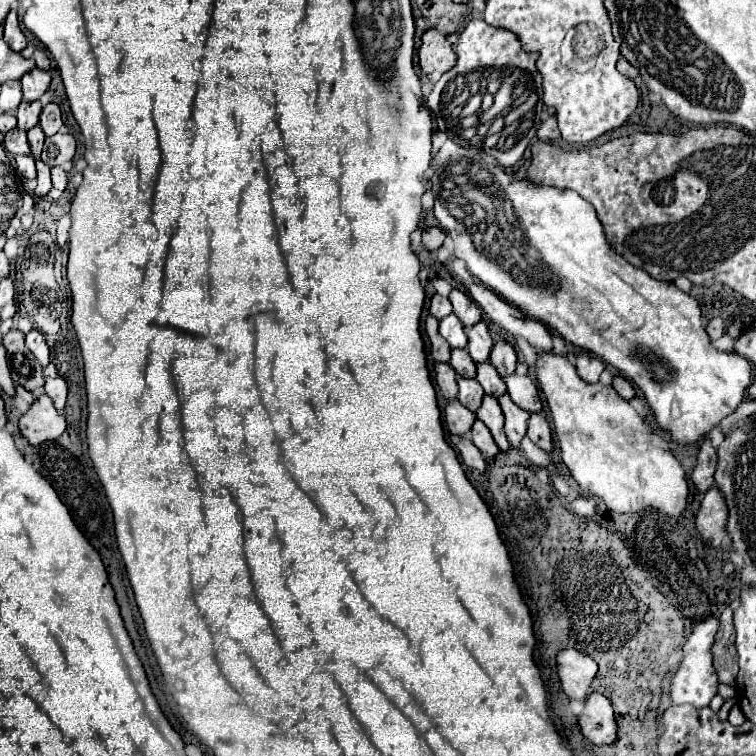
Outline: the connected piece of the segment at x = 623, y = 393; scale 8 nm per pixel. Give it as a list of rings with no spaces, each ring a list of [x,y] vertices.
[[[615,376],[613,378],[613,388],[617,390],[617,394],[625,400],[633,400],[635,398],[635,388],[631,386],[629,380],[625,380],[623,376]]]

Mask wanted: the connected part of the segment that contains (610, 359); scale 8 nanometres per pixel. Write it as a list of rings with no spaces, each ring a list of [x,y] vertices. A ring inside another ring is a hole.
[[[455,142],[443,144],[443,148],[441,148],[441,150],[437,152],[437,156],[435,156],[433,168],[435,168],[435,172],[437,172],[439,178],[441,178],[441,194],[439,194],[439,198],[435,200],[435,218],[439,220],[439,226],[441,226],[441,228],[451,236],[451,240],[455,242],[455,256],[467,262],[469,272],[471,272],[475,278],[479,278],[485,286],[493,288],[493,292],[497,292],[499,296],[503,296],[507,302],[511,302],[513,306],[517,306],[519,310],[523,310],[527,316],[531,316],[531,318],[535,318],[535,320],[539,320],[539,322],[545,322],[545,324],[553,326],[553,330],[559,332],[561,338],[565,338],[567,342],[571,342],[571,344],[575,344],[575,346],[579,346],[579,348],[585,348],[585,350],[593,352],[597,358],[603,358],[607,364],[611,364],[611,366],[617,368],[619,372],[627,374],[629,380],[633,380],[635,386],[645,394],[645,400],[647,400],[647,404],[651,406],[657,424],[659,424],[663,430],[669,430],[669,434],[671,434],[671,438],[673,438],[675,442],[679,442],[679,444],[693,444],[693,442],[701,440],[709,430],[717,428],[719,422],[721,422],[725,416],[733,414],[735,408],[743,402],[745,390],[747,390],[747,386],[751,384],[751,364],[749,364],[745,358],[737,356],[737,354],[717,352],[717,350],[711,346],[709,336],[707,336],[707,332],[703,332],[703,326],[701,326],[701,308],[699,308],[699,304],[697,304],[697,300],[695,300],[693,296],[681,292],[673,282],[661,282],[661,280],[651,278],[645,270],[639,270],[639,268],[631,266],[627,260],[623,260],[621,256],[617,256],[617,254],[611,250],[611,246],[607,246],[607,240],[603,238],[601,222],[597,220],[597,214],[595,214],[595,208],[593,208],[587,200],[583,200],[583,198],[581,198],[579,194],[575,194],[573,190],[543,188],[543,186],[535,186],[535,184],[531,184],[531,182],[527,182],[527,180],[515,180],[515,178],[513,178],[511,174],[507,174],[501,166],[497,166],[497,164],[493,164],[493,162],[487,162],[487,160],[485,160],[485,166],[483,166],[483,160],[481,160],[481,158],[477,158],[477,156],[471,158],[471,156],[465,152],[465,148],[461,148],[461,146],[455,144]],[[507,200],[511,200],[511,204],[515,206],[515,214],[517,214],[519,222],[515,222],[515,220],[507,222]],[[533,246],[543,254],[543,262],[545,262],[547,266],[543,266],[543,264],[537,266],[537,264],[527,262],[527,252],[529,252]],[[515,280],[519,280],[521,284],[531,284],[531,286],[543,288],[543,290],[535,290],[535,288],[531,288],[531,286],[519,286],[519,282],[515,282]],[[651,362],[653,362],[653,364],[663,364],[663,368],[665,368],[665,372],[667,372],[665,378],[657,376],[657,368],[651,368]]]

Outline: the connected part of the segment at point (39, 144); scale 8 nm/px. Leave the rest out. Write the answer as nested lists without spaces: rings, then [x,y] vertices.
[[[39,126],[27,130],[27,140],[29,140],[29,146],[31,146],[31,156],[33,156],[35,160],[39,160],[39,156],[41,156],[41,148],[43,148],[43,140],[45,140],[43,130],[41,130]]]

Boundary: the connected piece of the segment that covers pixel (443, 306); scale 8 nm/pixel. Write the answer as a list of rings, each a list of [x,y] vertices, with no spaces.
[[[435,294],[435,296],[431,298],[431,304],[429,304],[429,312],[431,312],[431,316],[435,316],[437,320],[443,320],[445,316],[449,316],[449,314],[453,312],[453,306],[451,306],[449,298],[443,298],[443,296]]]

